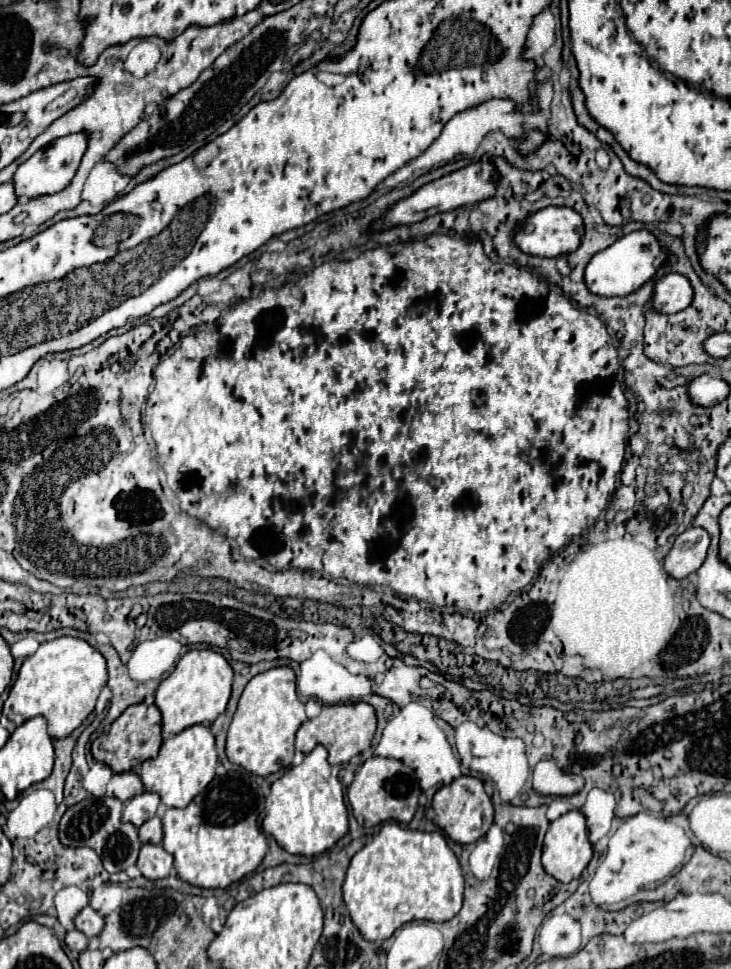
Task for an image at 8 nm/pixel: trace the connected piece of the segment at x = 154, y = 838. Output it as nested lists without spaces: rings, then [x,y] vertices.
[[[158,816],[150,818],[148,822],[144,822],[138,828],[138,836],[142,842],[150,842],[150,844],[160,844],[162,842],[162,820]]]

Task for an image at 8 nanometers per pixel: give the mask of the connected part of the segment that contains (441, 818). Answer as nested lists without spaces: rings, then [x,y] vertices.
[[[460,776],[452,784],[442,786],[432,800],[432,808],[436,812],[434,824],[442,828],[454,842],[458,844],[472,844],[482,838],[494,822],[494,806],[490,796],[484,792],[482,780],[474,776]]]

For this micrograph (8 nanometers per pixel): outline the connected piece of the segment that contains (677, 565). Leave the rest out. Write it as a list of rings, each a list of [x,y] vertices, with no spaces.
[[[694,526],[684,530],[676,538],[672,550],[664,560],[666,572],[676,580],[688,578],[702,566],[708,546],[710,546],[710,536],[706,530],[694,528]]]

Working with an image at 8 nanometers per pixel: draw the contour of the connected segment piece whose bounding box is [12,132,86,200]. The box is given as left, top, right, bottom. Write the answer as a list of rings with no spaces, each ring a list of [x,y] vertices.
[[[84,132],[64,136],[64,138],[56,140],[54,144],[50,144],[50,148],[38,150],[32,158],[28,158],[24,164],[20,164],[18,170],[12,176],[16,198],[32,200],[32,198],[38,198],[38,196],[56,194],[60,190],[64,190],[70,184],[70,180],[74,178],[84,152],[86,152],[86,134]]]

